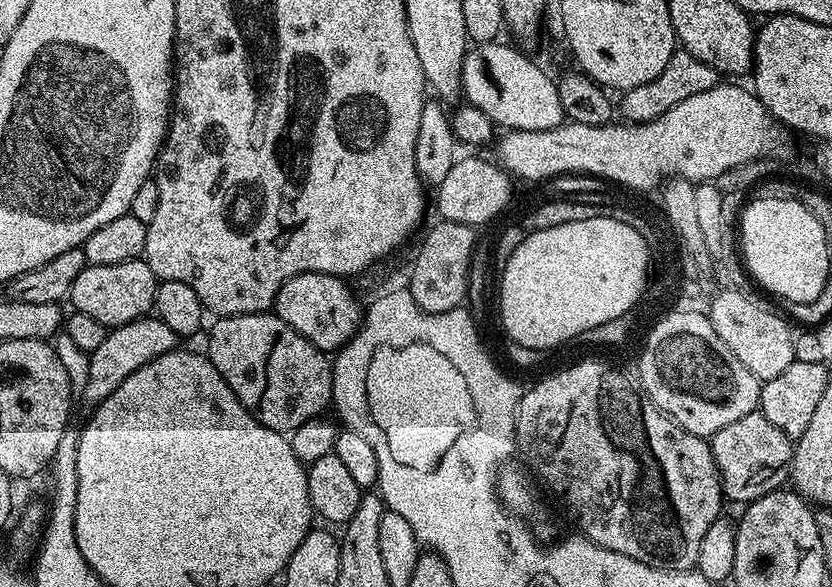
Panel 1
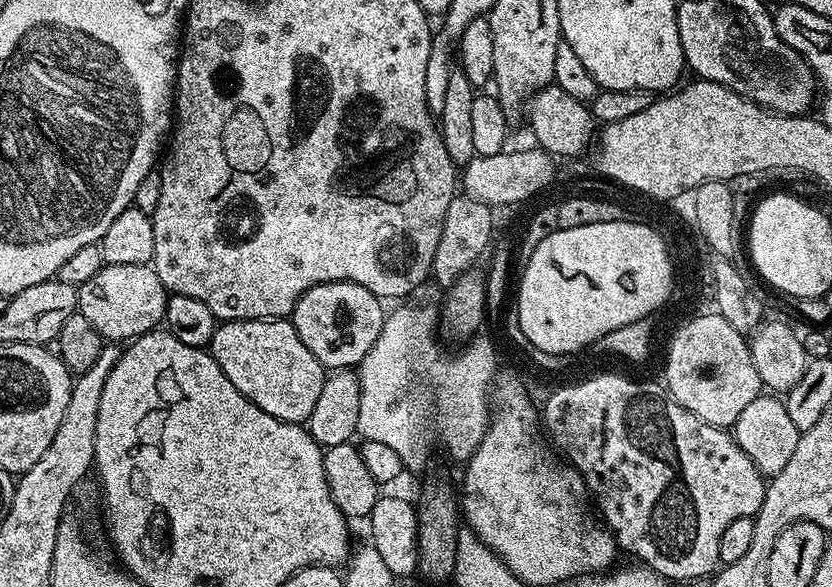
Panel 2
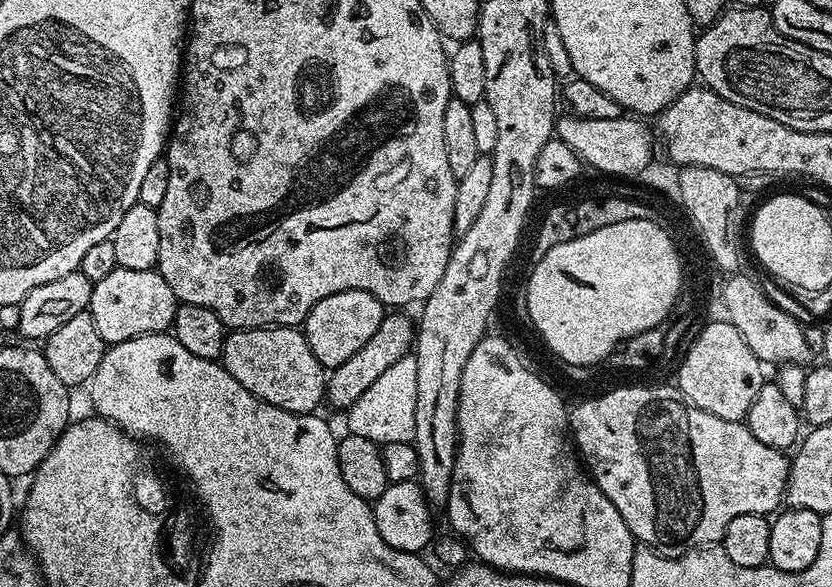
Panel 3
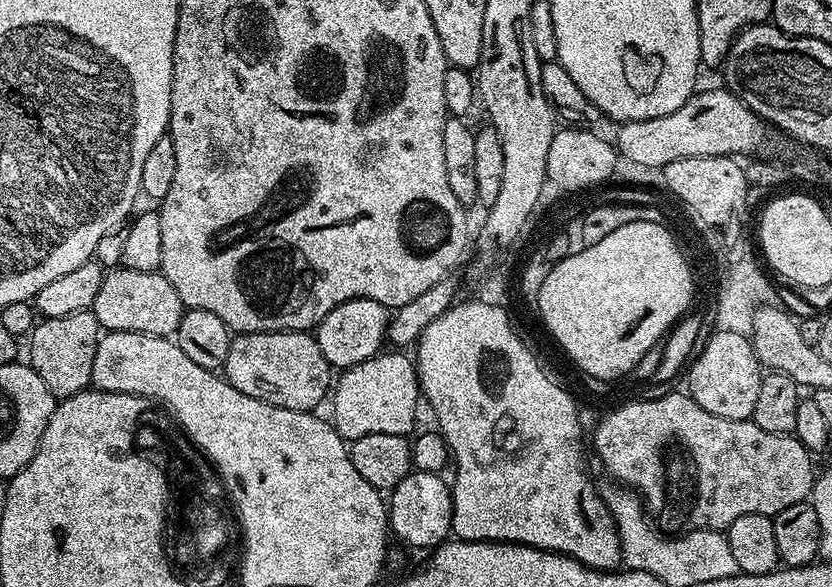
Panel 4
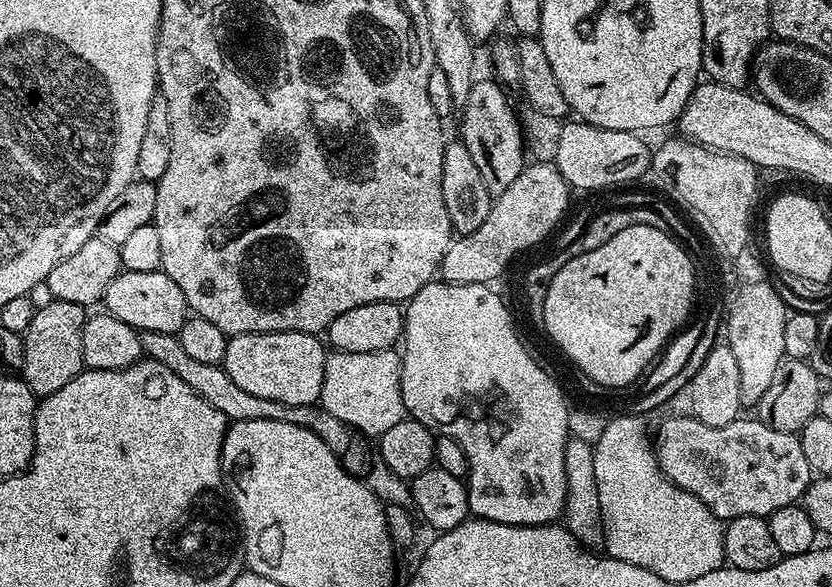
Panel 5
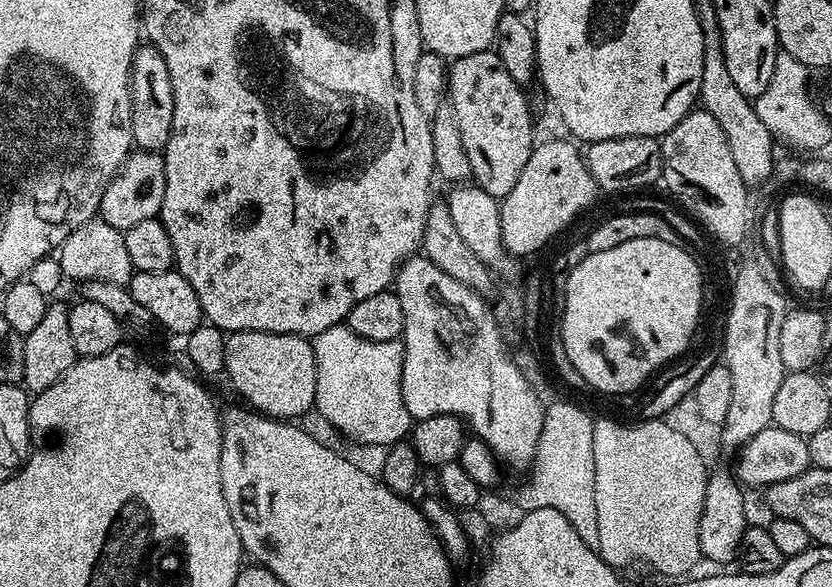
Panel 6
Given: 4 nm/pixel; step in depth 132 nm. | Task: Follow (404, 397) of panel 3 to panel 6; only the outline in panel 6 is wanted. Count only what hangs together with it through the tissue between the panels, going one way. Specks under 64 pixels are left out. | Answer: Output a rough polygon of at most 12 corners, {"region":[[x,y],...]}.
{"region":[[341,322],[311,337],[315,411],[360,444],[391,446],[402,402],[403,339]]}

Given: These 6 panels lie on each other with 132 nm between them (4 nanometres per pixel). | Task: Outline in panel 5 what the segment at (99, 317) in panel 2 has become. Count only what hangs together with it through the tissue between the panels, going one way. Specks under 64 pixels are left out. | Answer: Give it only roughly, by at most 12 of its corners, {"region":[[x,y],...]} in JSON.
{"region":[[121,270],[107,315],[140,332],[179,333],[190,315],[163,270]]}

